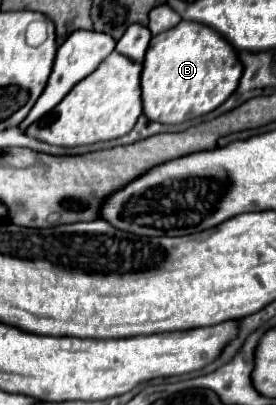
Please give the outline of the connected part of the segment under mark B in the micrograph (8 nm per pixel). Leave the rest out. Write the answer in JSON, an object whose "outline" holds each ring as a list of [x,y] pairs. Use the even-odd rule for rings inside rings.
{"outline":[[[181,22],[179,26],[175,26],[175,30],[167,30],[167,34],[151,38],[141,74],[143,112],[149,120],[163,124],[179,124],[205,116],[235,92],[241,72],[243,64],[237,58],[237,50],[225,38],[219,38],[219,34],[215,34],[215,30],[211,30],[209,26],[199,26],[199,22]]]}

